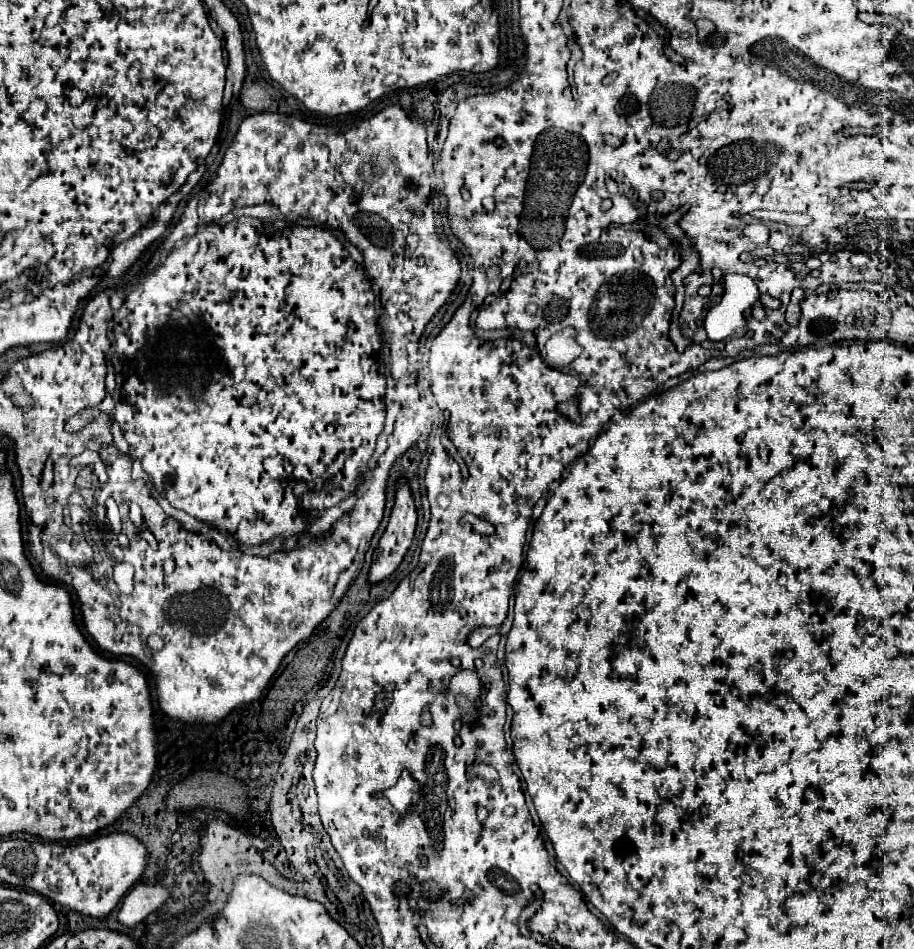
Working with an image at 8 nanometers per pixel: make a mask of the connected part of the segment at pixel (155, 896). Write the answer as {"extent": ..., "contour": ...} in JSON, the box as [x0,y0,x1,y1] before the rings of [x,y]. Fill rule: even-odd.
{"extent":[118,885,168,927],"contour":[[[136,885],[122,899],[118,921],[124,927],[134,927],[146,919],[152,911],[158,909],[168,899],[168,891],[156,885]]]}

